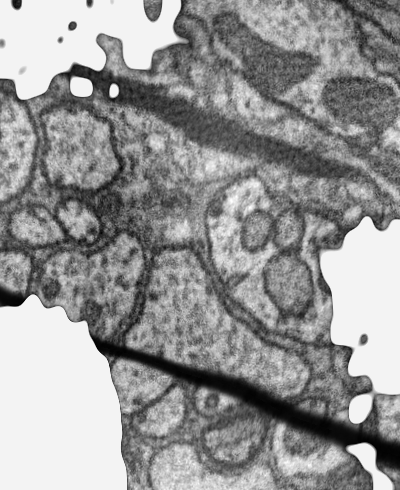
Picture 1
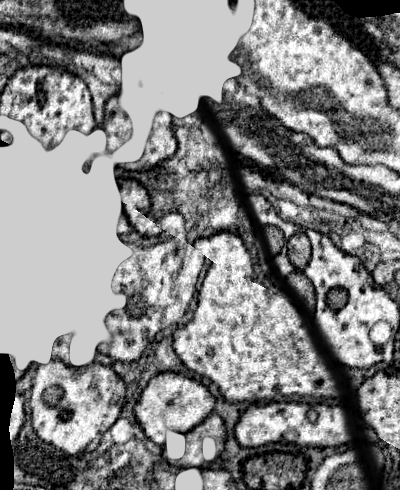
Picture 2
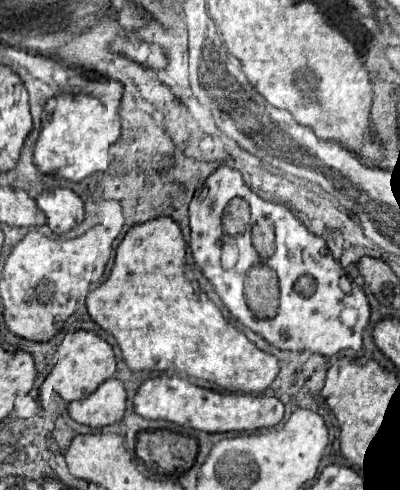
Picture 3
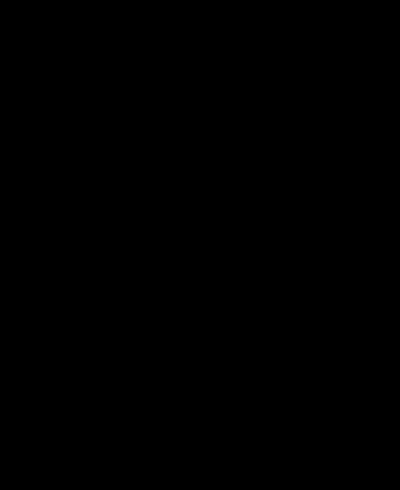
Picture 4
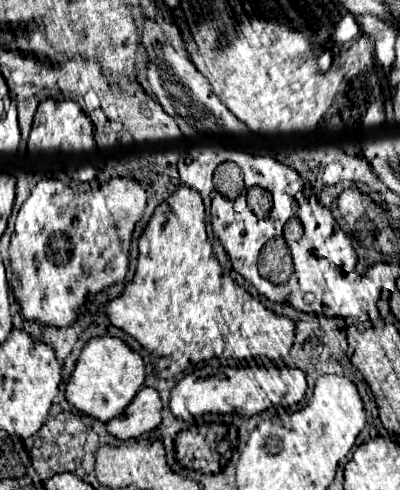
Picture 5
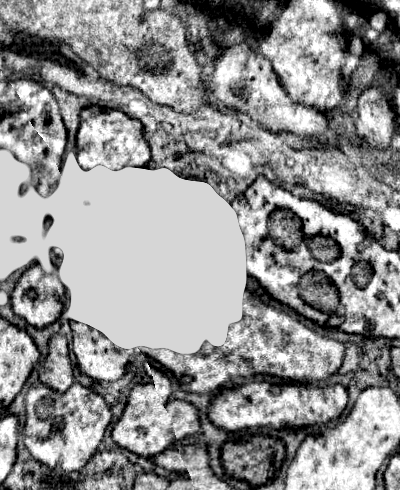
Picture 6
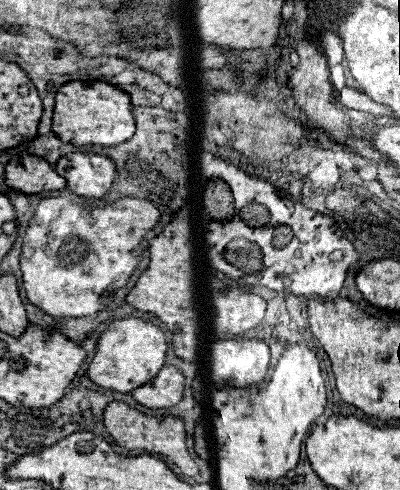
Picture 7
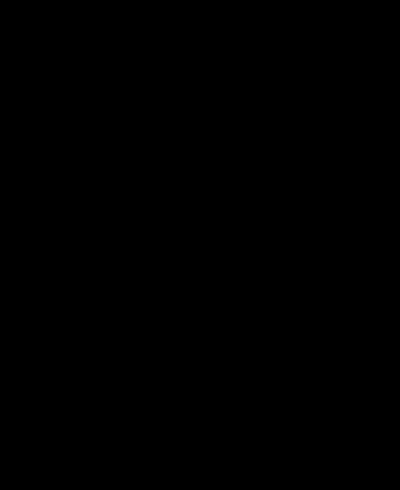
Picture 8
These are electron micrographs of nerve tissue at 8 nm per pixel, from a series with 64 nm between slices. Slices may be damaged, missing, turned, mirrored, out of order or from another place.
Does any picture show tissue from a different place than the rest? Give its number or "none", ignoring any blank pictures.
none

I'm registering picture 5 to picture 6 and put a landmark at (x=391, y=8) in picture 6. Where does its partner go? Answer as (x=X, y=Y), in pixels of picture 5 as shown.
(x=360, y=14)

